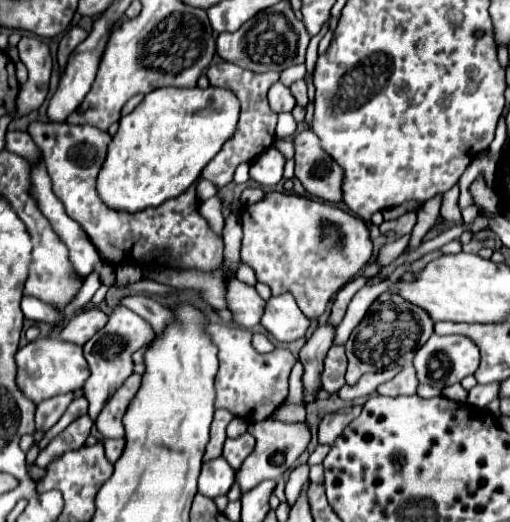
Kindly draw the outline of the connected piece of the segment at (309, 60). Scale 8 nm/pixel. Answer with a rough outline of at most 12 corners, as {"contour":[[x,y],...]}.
{"contour":[[331,17],[322,30],[312,37],[307,48],[305,65],[311,74],[318,58],[318,44],[329,30]]}

